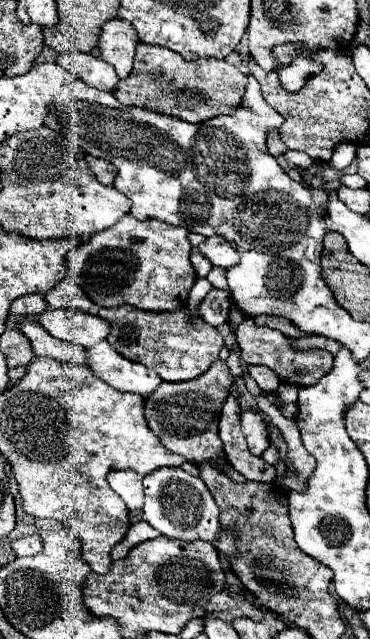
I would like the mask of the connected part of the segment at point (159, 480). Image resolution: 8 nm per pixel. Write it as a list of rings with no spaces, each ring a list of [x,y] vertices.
[[[160,467],[144,477],[144,495],[144,519],[162,535],[178,541],[216,541],[220,511],[200,477],[192,477],[182,469]]]

